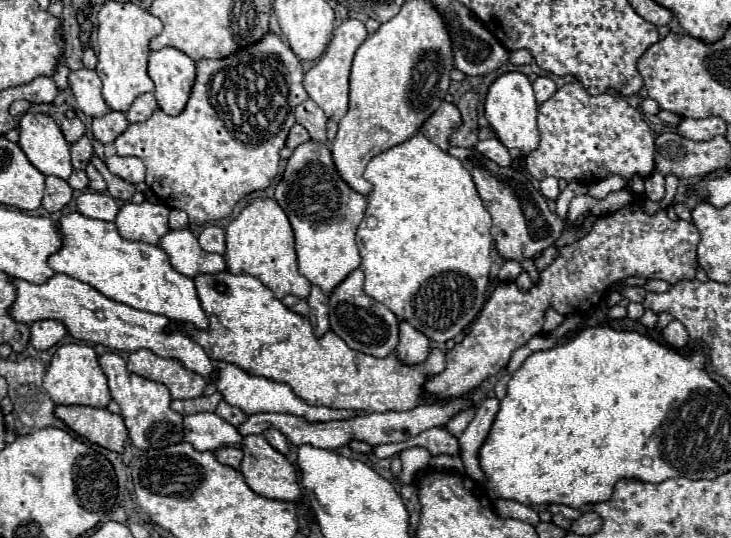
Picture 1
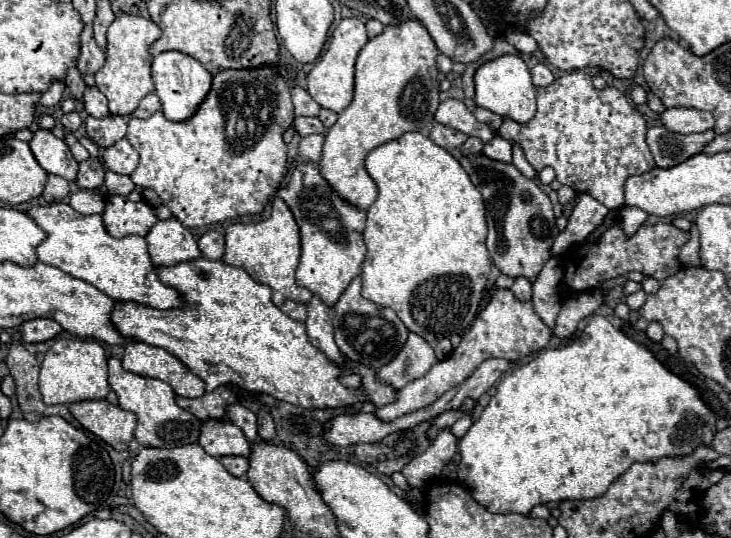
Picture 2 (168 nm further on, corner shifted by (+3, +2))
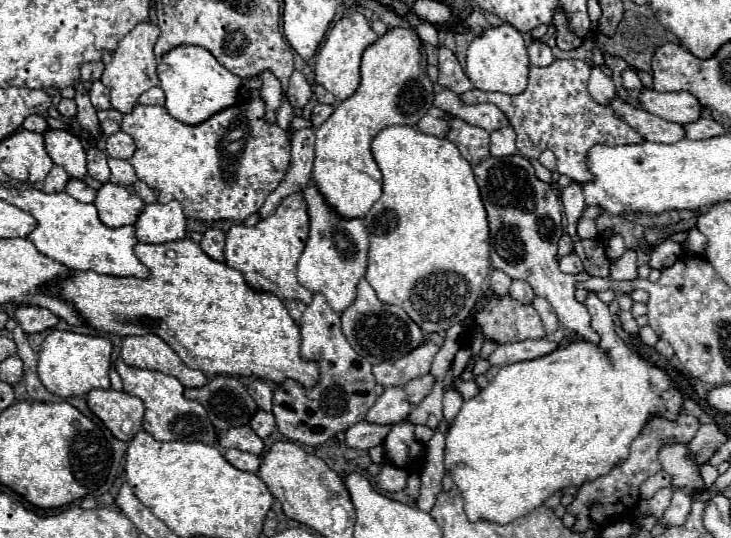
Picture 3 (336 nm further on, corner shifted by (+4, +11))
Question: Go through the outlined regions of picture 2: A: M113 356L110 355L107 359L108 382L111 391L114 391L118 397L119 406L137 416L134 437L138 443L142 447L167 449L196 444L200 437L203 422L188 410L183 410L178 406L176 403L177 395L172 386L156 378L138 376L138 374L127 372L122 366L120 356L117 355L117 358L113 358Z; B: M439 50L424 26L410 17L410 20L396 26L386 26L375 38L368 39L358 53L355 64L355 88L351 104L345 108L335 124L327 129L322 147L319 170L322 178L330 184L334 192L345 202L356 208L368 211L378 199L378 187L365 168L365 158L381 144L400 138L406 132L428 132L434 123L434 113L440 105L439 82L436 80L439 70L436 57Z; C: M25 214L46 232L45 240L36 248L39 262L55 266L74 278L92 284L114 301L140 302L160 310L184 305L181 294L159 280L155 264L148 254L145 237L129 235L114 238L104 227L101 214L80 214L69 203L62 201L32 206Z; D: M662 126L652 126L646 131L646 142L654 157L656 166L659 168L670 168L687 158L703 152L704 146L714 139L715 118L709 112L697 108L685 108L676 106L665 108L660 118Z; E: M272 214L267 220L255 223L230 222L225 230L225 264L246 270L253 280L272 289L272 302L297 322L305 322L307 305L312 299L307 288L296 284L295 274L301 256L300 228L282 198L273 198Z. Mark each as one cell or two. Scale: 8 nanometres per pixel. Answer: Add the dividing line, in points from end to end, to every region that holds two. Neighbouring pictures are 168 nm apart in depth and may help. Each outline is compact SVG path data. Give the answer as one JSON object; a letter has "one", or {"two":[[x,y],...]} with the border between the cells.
{"A":"one","B":"one","C":"one","D":{"two":[[662,125],[672,131],[683,134],[712,129]]},"E":{"two":[[306,305],[298,301],[286,299],[279,306]]}}

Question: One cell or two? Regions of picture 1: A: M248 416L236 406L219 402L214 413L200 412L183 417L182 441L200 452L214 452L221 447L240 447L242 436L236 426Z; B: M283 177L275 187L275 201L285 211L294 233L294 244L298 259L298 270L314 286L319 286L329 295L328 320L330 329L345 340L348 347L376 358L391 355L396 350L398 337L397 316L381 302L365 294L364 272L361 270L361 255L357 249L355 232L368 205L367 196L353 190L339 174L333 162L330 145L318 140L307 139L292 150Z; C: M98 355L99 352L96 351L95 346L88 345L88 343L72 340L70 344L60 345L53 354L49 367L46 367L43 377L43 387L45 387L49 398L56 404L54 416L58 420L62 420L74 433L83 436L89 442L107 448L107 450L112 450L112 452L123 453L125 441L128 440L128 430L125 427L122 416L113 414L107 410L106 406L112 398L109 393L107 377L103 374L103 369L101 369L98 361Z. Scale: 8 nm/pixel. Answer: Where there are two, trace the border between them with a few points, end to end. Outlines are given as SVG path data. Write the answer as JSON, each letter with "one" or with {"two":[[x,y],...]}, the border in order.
{"A":{"two":[[214,414],[219,415],[235,427]]},"B":{"two":[[359,267],[353,269],[329,295]]},"C":{"two":[[56,405],[78,404],[105,407]]}}

